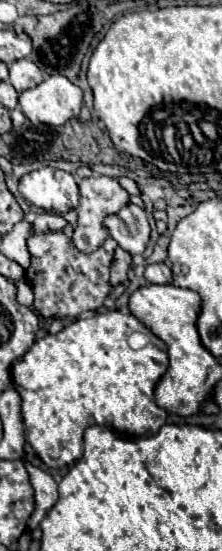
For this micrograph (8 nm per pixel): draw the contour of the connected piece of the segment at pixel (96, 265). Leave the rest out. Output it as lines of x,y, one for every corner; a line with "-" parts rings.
42,232
28,238
32,264
26,270
26,280
34,290
34,308
44,318
76,318
84,312
100,310
110,294
110,262
116,242
108,238
96,252
80,252
64,232

